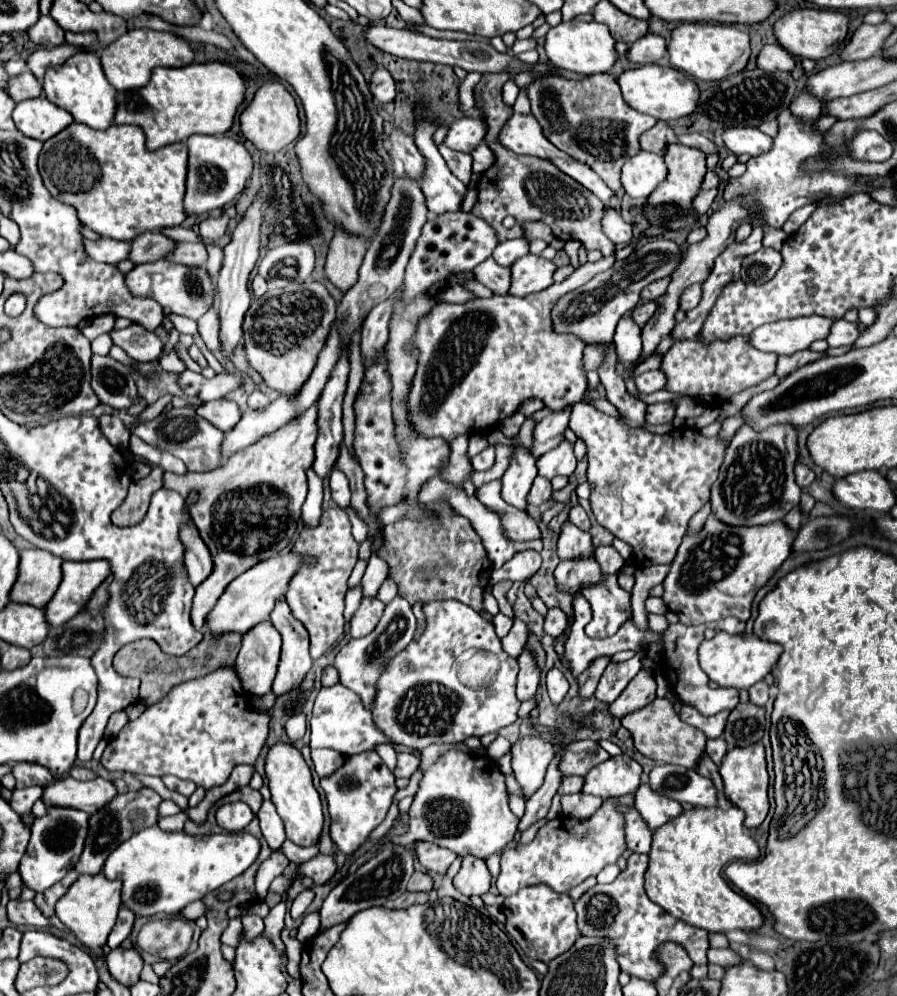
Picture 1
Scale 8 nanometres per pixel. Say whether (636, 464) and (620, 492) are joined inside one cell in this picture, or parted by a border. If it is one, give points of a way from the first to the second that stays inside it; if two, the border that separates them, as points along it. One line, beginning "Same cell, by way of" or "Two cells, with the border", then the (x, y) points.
Same cell, by way of (633, 482)

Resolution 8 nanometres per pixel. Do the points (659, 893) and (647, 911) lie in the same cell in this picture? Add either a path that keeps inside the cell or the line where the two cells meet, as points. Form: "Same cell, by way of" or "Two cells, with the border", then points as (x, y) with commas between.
Two cells, with the border (648, 855), (648, 870), (645, 872), (646, 895), (656, 905), (662, 907), (666, 913), (672, 915), (672, 917), (681, 919), (684, 923), (701, 929)

